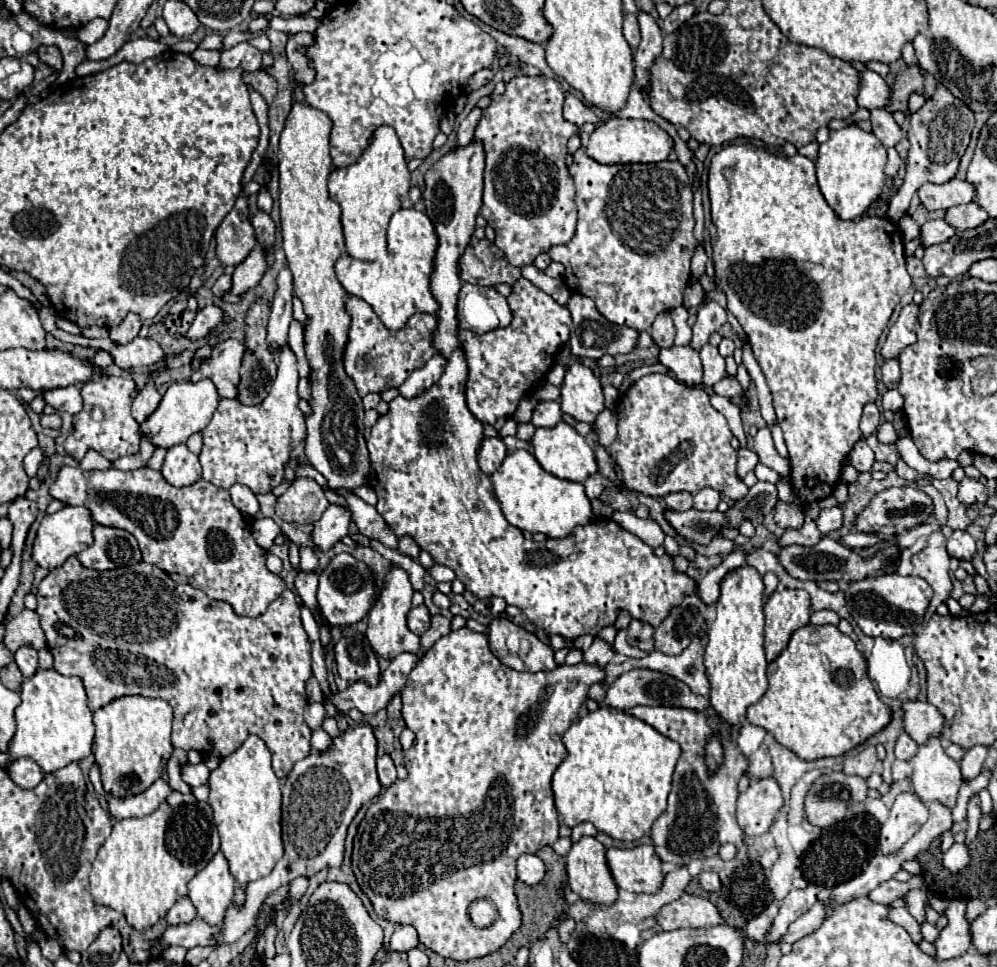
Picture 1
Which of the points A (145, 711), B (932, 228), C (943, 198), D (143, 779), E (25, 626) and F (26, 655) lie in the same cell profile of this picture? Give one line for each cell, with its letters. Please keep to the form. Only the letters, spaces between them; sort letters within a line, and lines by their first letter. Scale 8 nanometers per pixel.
A D
B
C
E
F

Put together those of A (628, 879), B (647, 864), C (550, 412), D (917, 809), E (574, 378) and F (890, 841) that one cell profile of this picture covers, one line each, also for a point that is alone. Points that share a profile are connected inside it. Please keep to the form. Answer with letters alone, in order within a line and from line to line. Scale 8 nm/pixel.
A B
C
D F
E

